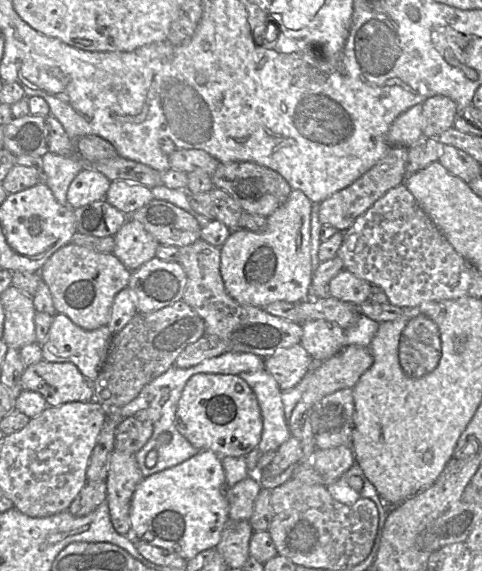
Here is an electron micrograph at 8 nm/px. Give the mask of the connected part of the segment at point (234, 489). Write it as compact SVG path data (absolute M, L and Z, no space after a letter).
M250 475L230 487L227 493L230 519L249 521L254 511L255 500L261 489L256 475Z

